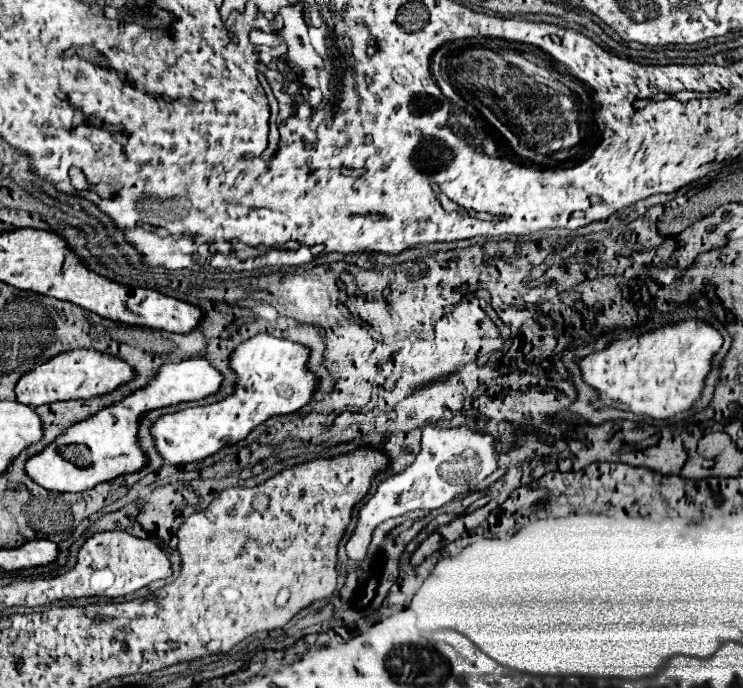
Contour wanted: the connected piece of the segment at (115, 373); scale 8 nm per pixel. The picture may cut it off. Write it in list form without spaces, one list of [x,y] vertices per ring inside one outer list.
[[[72,350],[58,354],[56,358],[36,366],[32,374],[20,378],[16,384],[18,402],[30,406],[42,406],[58,400],[76,400],[76,398],[96,398],[114,392],[122,384],[128,384],[136,378],[136,370],[118,356],[110,356],[98,350]]]

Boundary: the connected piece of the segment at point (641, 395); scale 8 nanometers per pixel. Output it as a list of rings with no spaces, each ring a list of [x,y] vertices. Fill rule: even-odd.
[[[688,318],[642,336],[614,340],[606,350],[590,354],[578,364],[584,378],[600,390],[602,398],[594,404],[596,408],[618,402],[620,410],[664,420],[688,410],[698,400],[704,378],[710,372],[710,360],[720,346],[722,336],[718,330],[702,320]]]

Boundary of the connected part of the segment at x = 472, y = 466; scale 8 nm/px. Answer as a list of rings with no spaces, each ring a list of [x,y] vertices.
[[[424,426],[422,428],[422,450],[418,452],[412,466],[406,466],[406,470],[392,474],[384,478],[376,492],[362,504],[358,512],[356,528],[346,542],[348,556],[352,560],[362,560],[366,556],[366,548],[370,544],[370,534],[374,528],[388,520],[402,516],[412,510],[434,510],[448,502],[452,502],[456,496],[464,494],[464,488],[476,486],[486,476],[490,476],[496,470],[496,458],[494,458],[494,442],[492,436],[476,432],[468,426],[462,428],[440,428],[440,426]]]

